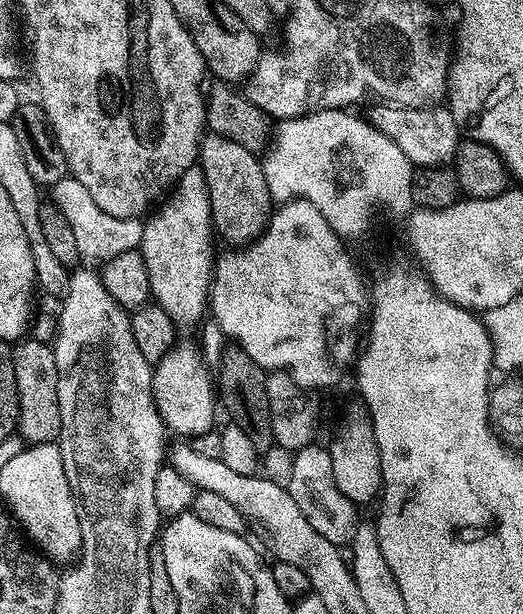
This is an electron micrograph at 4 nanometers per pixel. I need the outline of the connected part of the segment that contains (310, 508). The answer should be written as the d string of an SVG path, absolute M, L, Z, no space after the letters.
M311 444L303 450L297 451L290 462L290 482L288 489L292 500L304 512L304 520L324 536L324 540L332 540L340 548L345 547L353 540L354 530L360 523L359 507L340 492L336 476L332 476L332 456L325 445Z

